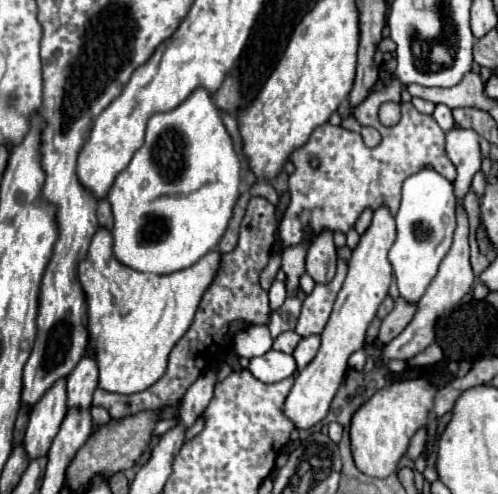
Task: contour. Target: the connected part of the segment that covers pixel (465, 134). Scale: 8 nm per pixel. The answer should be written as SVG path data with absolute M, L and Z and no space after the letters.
M460 126L452 128L446 134L446 152L448 158L454 162L458 176L454 180L456 196L462 200L462 196L468 192L472 176L482 166L482 154L480 154L480 136L474 130L464 130Z

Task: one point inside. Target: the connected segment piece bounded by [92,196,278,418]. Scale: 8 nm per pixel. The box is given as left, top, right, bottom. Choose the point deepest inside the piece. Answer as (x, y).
(235, 294)

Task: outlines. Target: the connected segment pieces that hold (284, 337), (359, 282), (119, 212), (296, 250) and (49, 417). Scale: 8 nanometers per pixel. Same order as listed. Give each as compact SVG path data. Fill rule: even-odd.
M290 330L290 332L282 332L282 334L274 340L272 348L274 348L274 350L280 350L280 352L286 352L286 354L292 354L300 340L302 340L302 336L296 334L294 330Z
M380 206L378 210L374 210L372 224L360 236L360 242L352 252L352 258L348 262L348 276L342 284L342 290L338 292L330 320L324 332L320 334L322 348L318 350L316 358L304 370L298 372L296 382L286 398L284 412L296 424L296 428L312 428L326 416L330 402L344 378L350 354L364 346L366 328L376 316L376 310L386 298L392 282L392 266L388 262L388 250L394 244L394 238L396 238L394 216L386 206Z
M196 88L178 108L154 114L146 126L146 140L130 164L116 176L106 198L114 214L114 256L120 264L148 274L170 274L196 264L222 240L240 196L240 158L206 88Z
M302 240L300 244L286 248L282 254L282 270L286 274L288 296L296 296L298 292L298 278L304 274L304 256L306 256L308 244L310 240Z
M60 378L46 390L30 412L30 422L24 436L24 446L30 458L38 458L38 454L48 452L66 416L66 410L66 378Z

